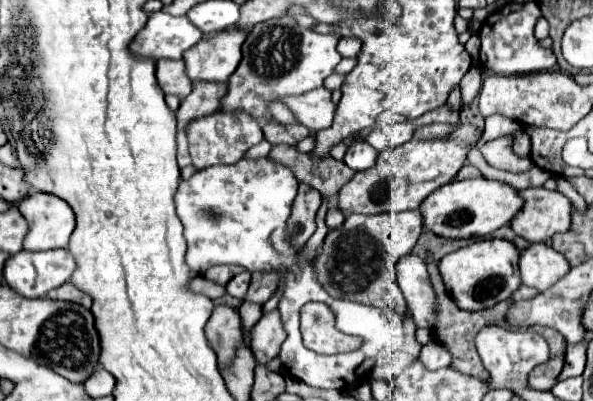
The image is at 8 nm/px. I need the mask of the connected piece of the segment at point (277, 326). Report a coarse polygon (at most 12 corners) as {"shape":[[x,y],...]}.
{"shape":[[279,313],[263,315],[251,329],[257,365],[279,355],[287,333]]}

